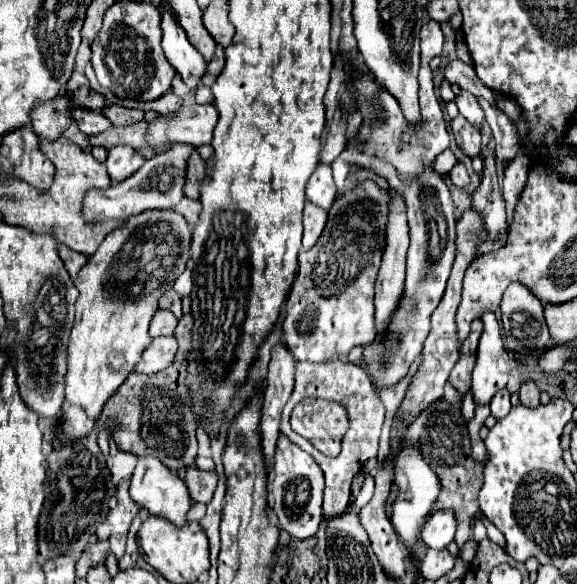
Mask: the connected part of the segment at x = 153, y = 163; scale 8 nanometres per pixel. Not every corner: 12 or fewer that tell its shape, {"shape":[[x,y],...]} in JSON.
{"shape":[[194,146],[154,154],[124,182],[90,188],[90,224],[176,208]]}

